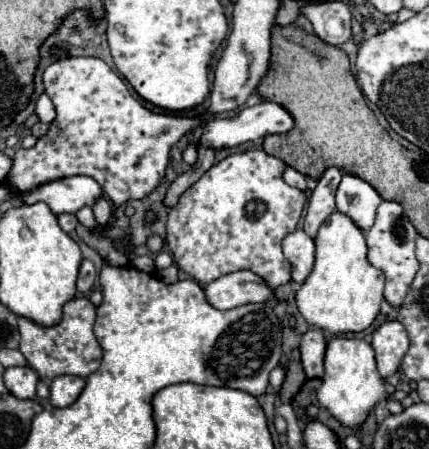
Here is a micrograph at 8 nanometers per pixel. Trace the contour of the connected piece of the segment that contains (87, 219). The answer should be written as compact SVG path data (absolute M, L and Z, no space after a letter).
M89 206L81 208L81 210L79 210L75 216L77 216L77 220L79 220L83 226L87 226L87 228L95 228L95 226L97 226L95 216L93 216L93 210L91 210Z

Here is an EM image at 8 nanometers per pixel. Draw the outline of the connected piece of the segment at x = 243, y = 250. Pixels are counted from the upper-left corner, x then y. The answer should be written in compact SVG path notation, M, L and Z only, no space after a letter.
M247 150L229 154L219 164L211 166L173 206L167 222L167 244L173 252L177 266L187 272L201 286L213 282L223 274L237 270L249 270L263 278L271 290L287 284L291 280L291 264L281 252L283 238L297 228L301 212L305 208L305 192L285 184L283 172L287 164L275 156L265 154L263 150Z

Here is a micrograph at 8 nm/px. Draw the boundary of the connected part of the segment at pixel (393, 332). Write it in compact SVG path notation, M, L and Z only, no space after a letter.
M397 320L381 324L373 332L371 342L375 354L377 354L377 368L383 378L393 376L399 370L399 364L409 348L409 336L405 332L405 326Z

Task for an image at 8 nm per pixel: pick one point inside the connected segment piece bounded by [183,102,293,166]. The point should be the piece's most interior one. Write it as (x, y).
(266, 118)

